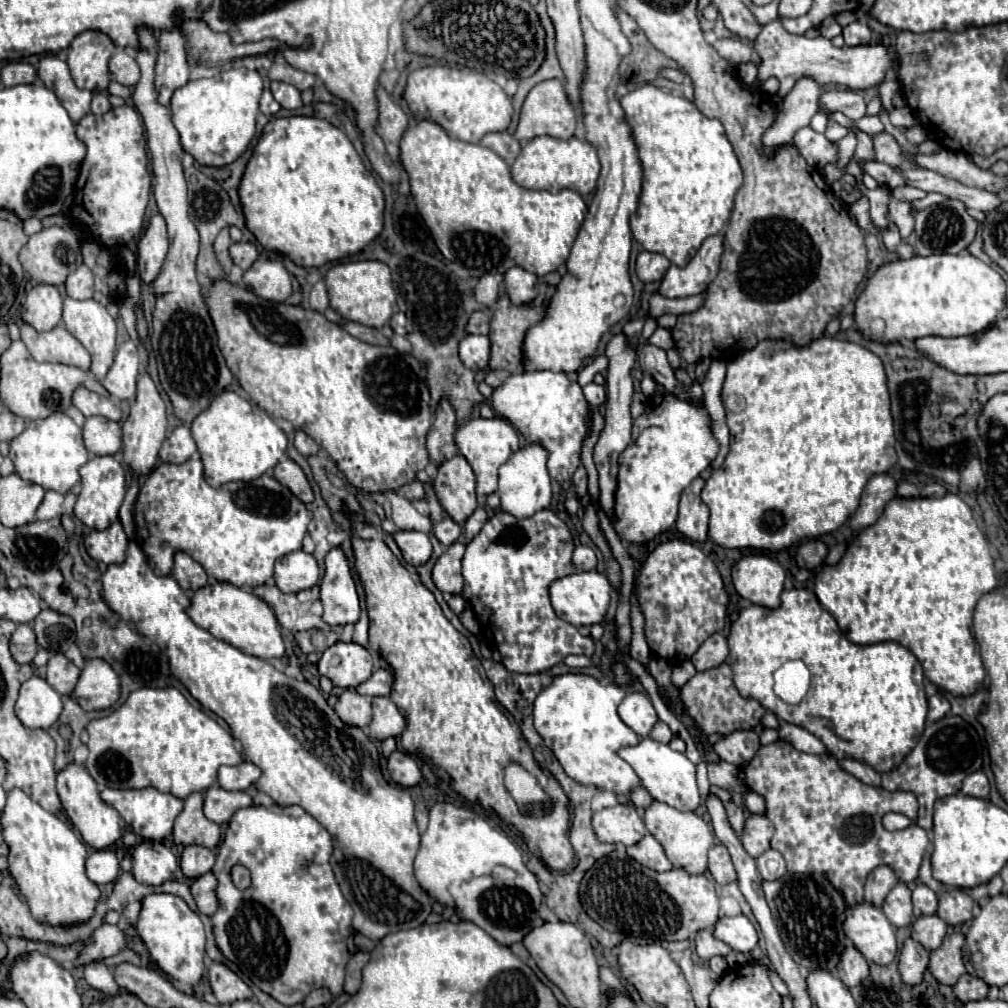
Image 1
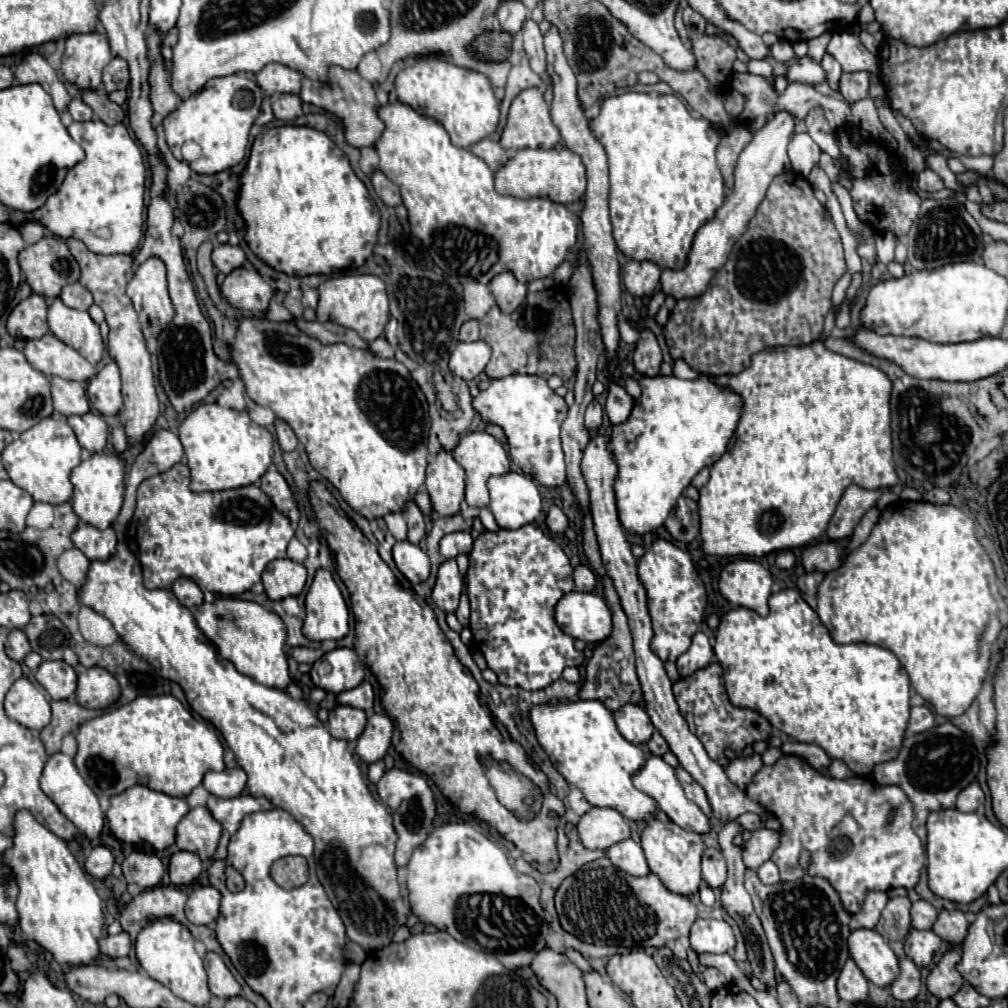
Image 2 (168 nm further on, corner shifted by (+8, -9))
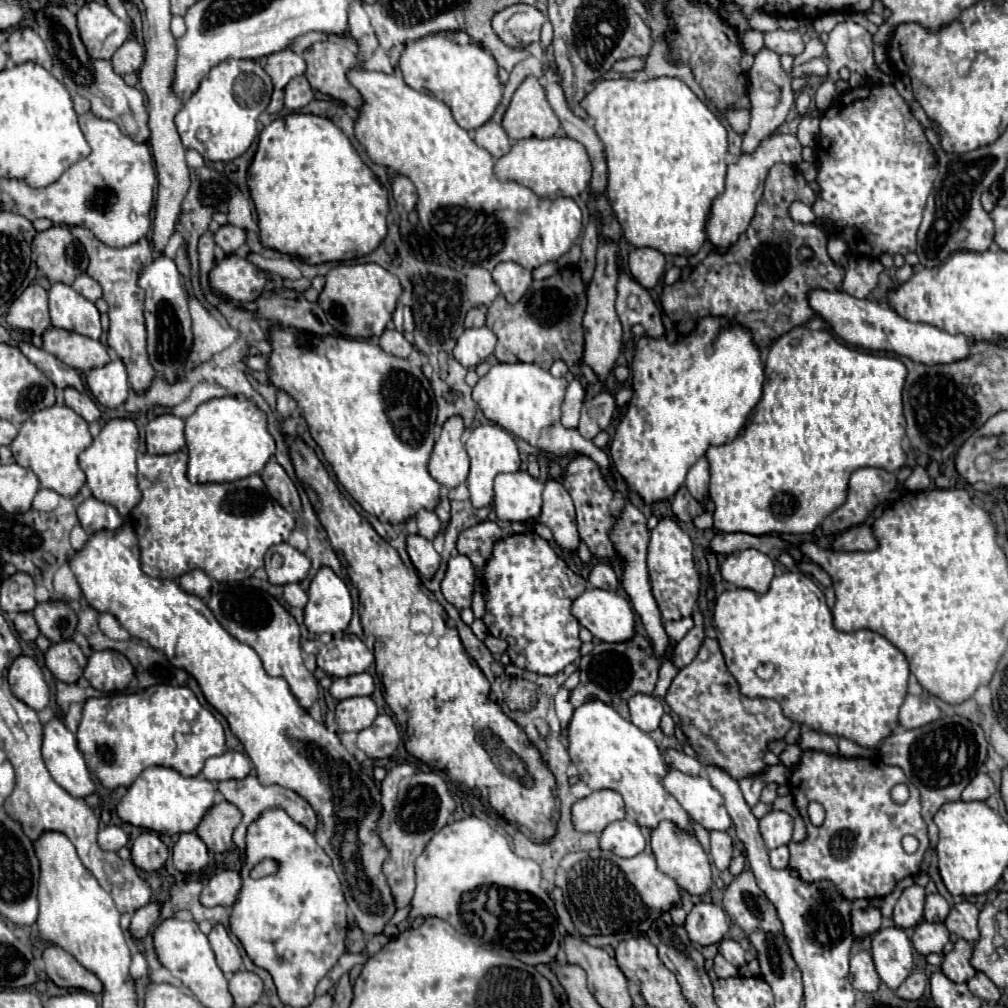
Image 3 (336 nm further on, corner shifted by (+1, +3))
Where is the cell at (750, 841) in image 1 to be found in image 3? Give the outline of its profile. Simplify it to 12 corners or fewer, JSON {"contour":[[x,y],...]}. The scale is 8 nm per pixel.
{"contour":[[774,810],[760,820],[768,850],[788,844],[792,816]]}

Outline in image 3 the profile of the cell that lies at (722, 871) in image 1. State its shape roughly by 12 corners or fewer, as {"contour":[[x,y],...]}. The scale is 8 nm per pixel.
{"contour":[[710,832],[710,856],[718,870],[732,860],[728,832]]}

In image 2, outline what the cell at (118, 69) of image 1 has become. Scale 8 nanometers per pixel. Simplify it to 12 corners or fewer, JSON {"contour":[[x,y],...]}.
{"contour":[[113,58],[103,70],[109,92],[129,88],[129,68]]}

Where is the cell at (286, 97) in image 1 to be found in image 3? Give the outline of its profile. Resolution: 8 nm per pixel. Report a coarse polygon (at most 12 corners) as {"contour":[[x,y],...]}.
{"contour":[[306,76],[288,82],[284,106],[300,110],[314,98]]}

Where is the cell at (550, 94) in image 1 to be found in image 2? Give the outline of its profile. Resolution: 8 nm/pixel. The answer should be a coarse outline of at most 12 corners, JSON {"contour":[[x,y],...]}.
{"contour":[[523,90],[511,104],[501,146],[555,148],[561,134],[543,92]]}

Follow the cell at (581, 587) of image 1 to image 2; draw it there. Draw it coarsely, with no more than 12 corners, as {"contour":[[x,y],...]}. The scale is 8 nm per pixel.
{"contour":[[569,592],[555,606],[571,638],[601,642],[611,614],[595,592]]}

